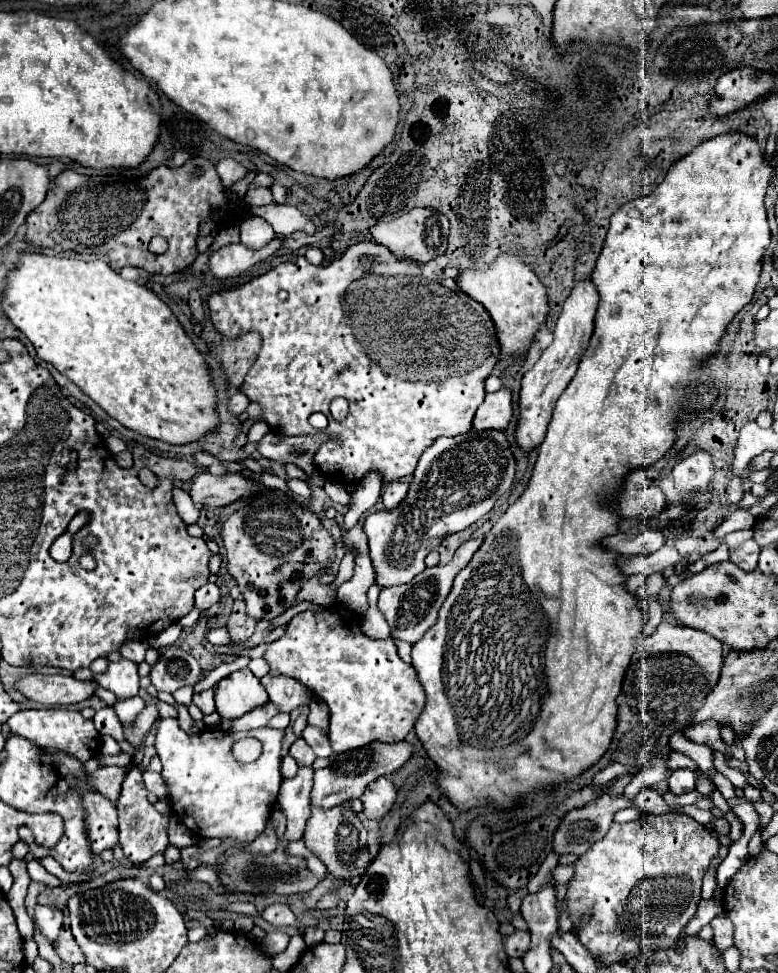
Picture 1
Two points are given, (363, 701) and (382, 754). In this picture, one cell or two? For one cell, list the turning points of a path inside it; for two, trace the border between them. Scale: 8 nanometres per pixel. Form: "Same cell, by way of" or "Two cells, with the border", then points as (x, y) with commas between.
Two cells, with the border (334, 754), (346, 753), (355, 749), (365, 748), (367, 745), (373, 744), (374, 742), (381, 742), (386, 744), (399, 744), (401, 741), (406, 740)

